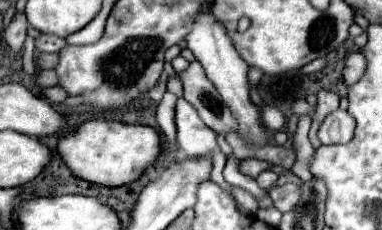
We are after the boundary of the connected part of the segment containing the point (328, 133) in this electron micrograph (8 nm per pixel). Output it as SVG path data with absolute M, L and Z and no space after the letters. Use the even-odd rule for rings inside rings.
M333 111L321 125L319 129L319 139L323 145L333 145L333 143L347 143L353 139L355 131L355 119L347 111Z

